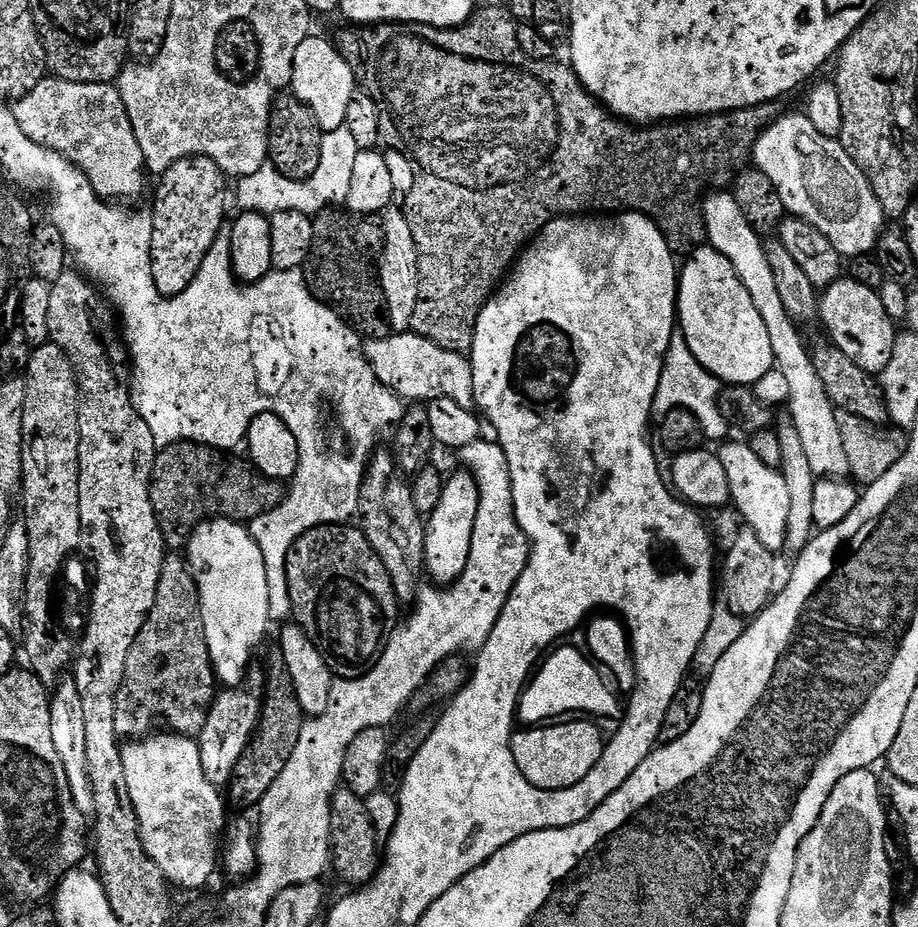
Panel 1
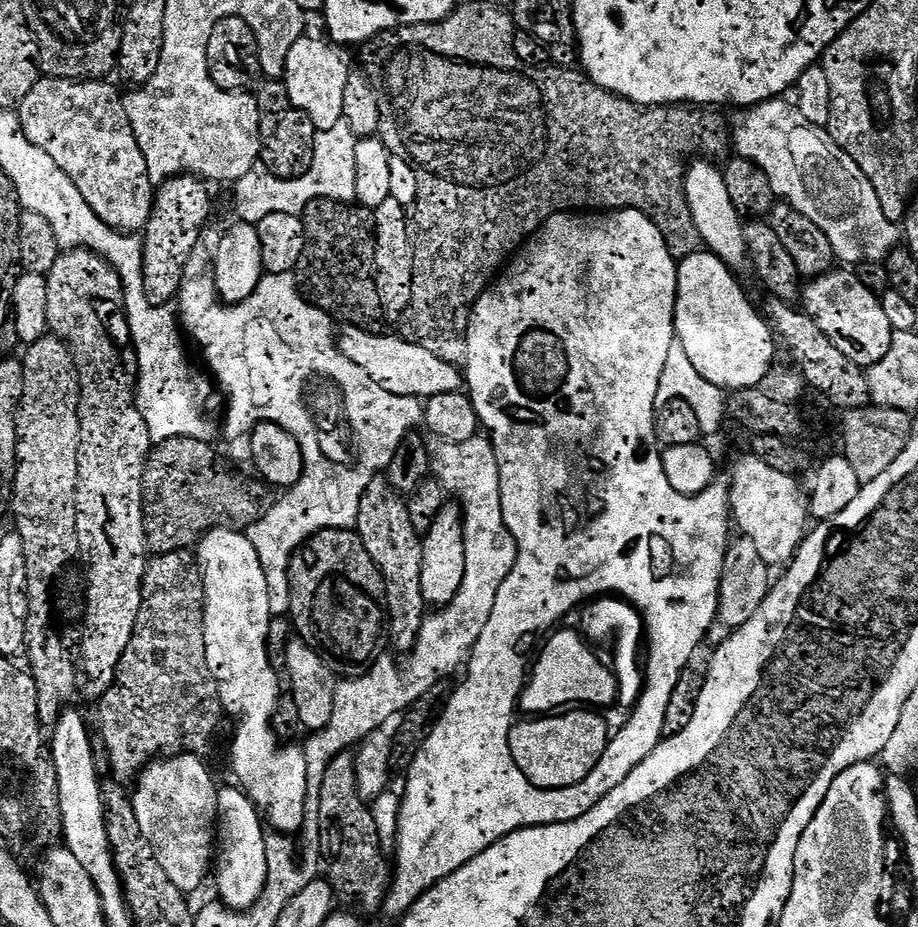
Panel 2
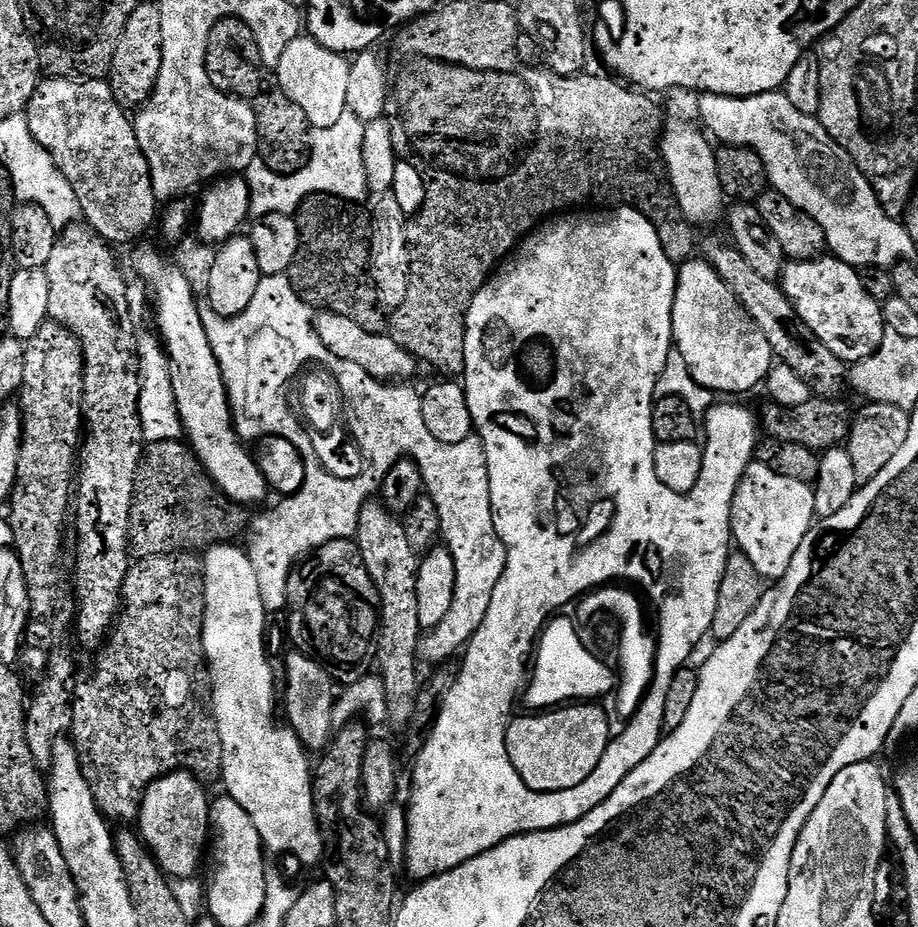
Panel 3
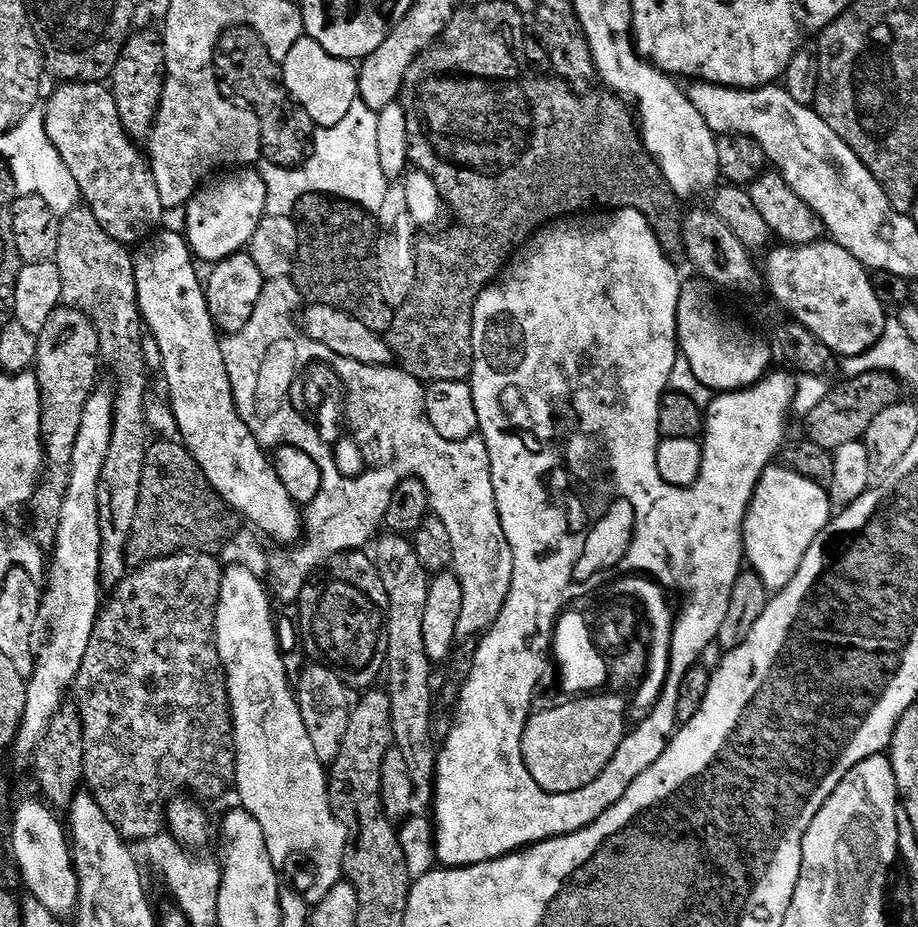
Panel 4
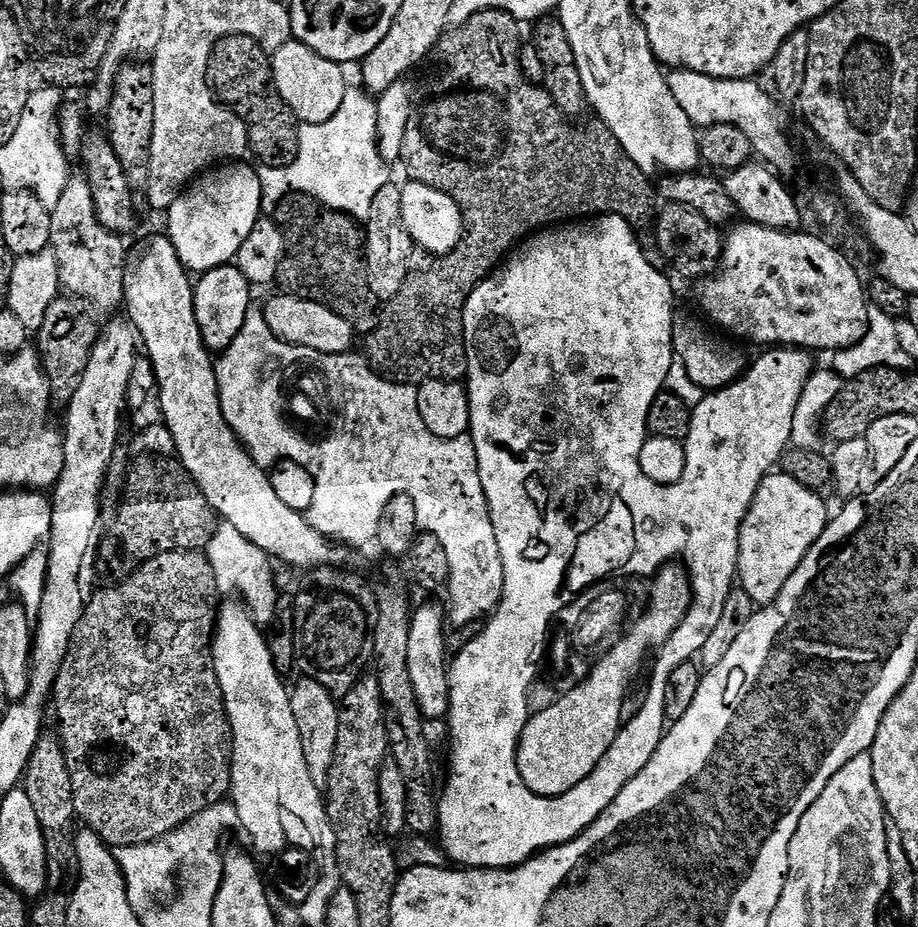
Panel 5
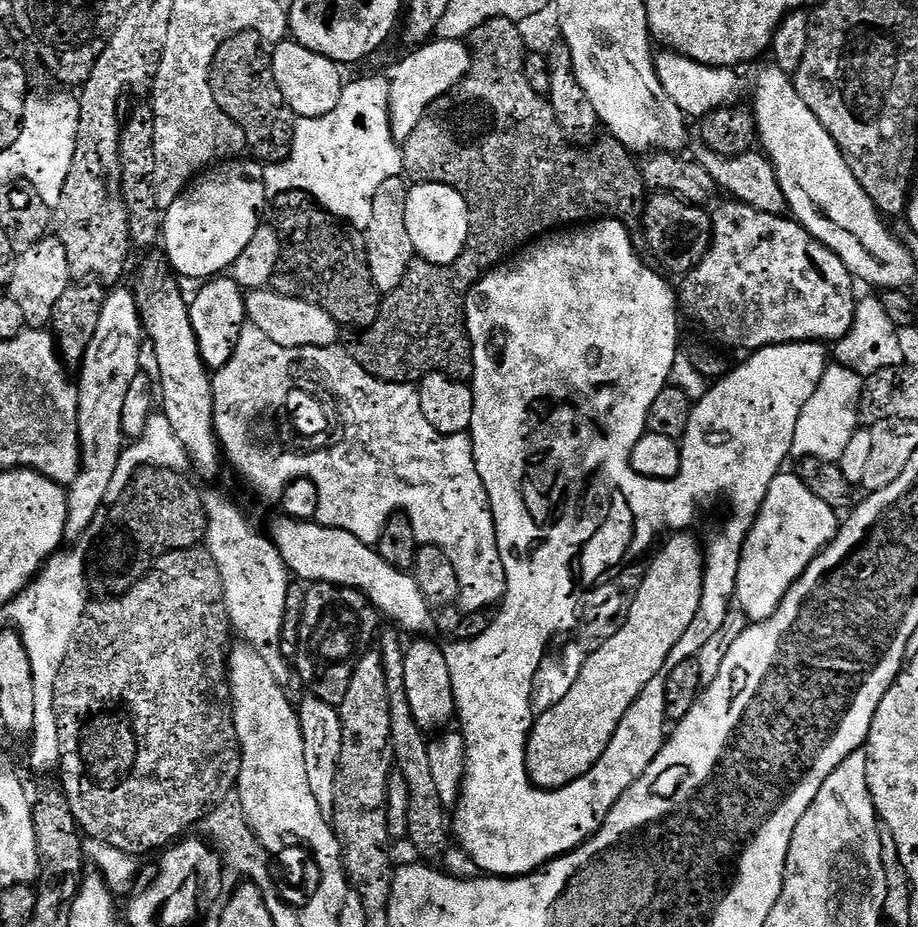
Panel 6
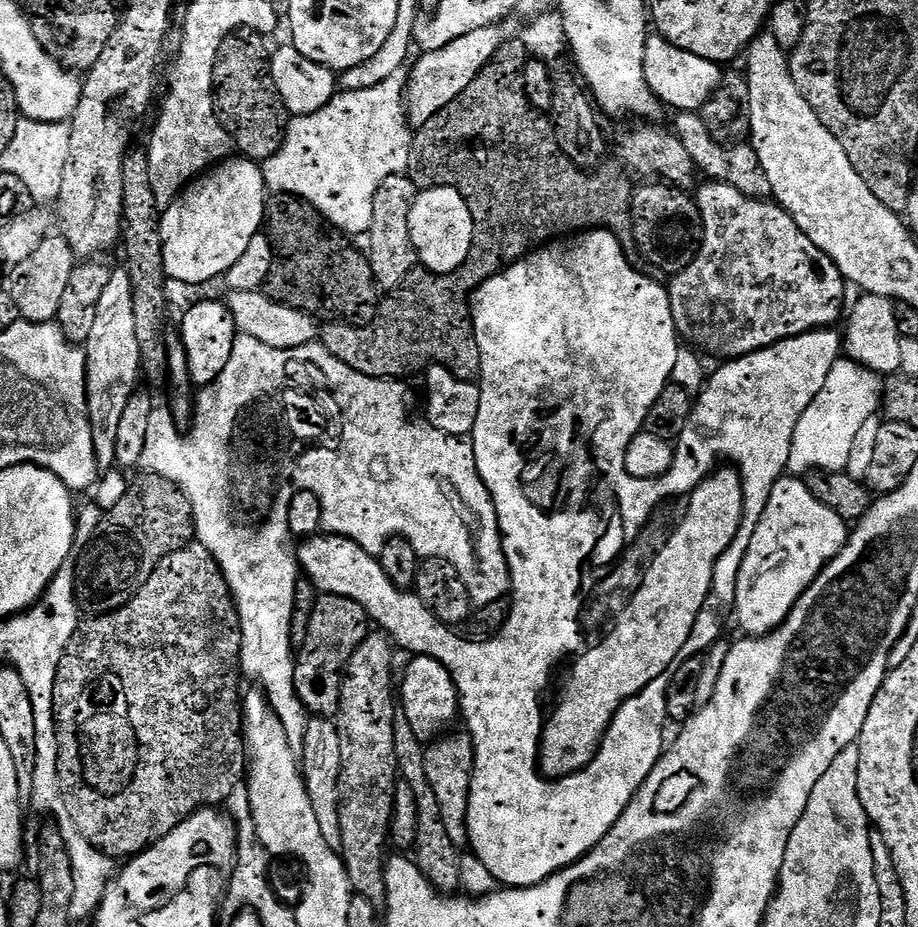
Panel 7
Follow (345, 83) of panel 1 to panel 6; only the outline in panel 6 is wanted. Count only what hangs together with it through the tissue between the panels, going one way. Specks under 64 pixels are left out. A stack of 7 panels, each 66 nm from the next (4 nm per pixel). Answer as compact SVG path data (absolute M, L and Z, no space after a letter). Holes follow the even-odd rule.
M292 38L275 45L270 55L278 90L282 90L282 98L295 116L318 118L329 114L338 105L346 80L340 77L341 65L337 61L326 58L322 52L310 50L307 44Z

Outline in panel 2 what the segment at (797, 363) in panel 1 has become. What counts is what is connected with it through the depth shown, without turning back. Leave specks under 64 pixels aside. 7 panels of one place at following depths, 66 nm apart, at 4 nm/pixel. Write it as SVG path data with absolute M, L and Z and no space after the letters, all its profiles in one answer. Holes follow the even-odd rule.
M696 158L687 165L684 174L686 202L690 206L690 214L694 214L694 226L698 226L703 247L714 253L729 268L741 270L740 268L745 267L747 269L750 261L744 233L745 221L740 212L734 210L734 202L730 202L723 171L712 164L715 163L704 158Z

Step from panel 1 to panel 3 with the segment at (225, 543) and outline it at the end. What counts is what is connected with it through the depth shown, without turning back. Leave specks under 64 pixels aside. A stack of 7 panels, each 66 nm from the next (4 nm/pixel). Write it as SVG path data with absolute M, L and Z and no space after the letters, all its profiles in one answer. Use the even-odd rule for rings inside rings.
M232 542L216 544L213 548L207 549L202 556L204 561L204 659L210 673L212 715L216 718L218 734L222 738L222 781L224 780L225 786L228 787L225 788L227 795L232 796L234 802L238 802L238 806L242 806L242 810L246 810L246 814L250 814L254 826L258 826L258 834L264 839L265 849L277 848L280 852L289 852L292 856L301 856L304 860L312 860L316 856L316 839L319 836L321 839L322 836L316 819L316 803L312 797L314 768L311 763L308 765L309 753L296 733L281 721L281 725L276 721L276 712L278 716L278 684L276 688L276 680L272 677L272 664L268 661L267 650L264 649L264 627L267 626L270 616L262 602L262 590L258 588L258 574L254 574L254 566L250 562L248 553L243 547L236 547L240 546Z

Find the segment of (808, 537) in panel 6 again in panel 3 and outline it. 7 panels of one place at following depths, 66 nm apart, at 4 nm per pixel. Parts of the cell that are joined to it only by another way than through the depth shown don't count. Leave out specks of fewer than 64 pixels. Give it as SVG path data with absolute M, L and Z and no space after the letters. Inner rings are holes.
M752 463L744 471L732 503L732 539L735 547L754 564L754 569L765 581L782 579L798 546L814 527L816 493L813 485L798 482L794 478L782 478L774 474L770 466Z

